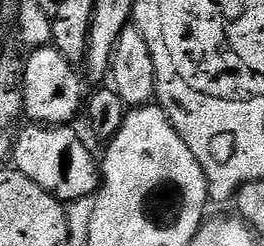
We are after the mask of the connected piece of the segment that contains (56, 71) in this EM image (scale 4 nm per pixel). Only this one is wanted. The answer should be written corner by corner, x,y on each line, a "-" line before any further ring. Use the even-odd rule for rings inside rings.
48,43
36,48
32,53
35,54
30,54
26,58
23,81
23,112
26,120
48,127
71,125
74,117
78,113
80,115
85,105
84,78
80,70
72,65
69,59
65,59
65,55
61,55
61,51
57,51
54,44
-
79,73
81,78
79,78

